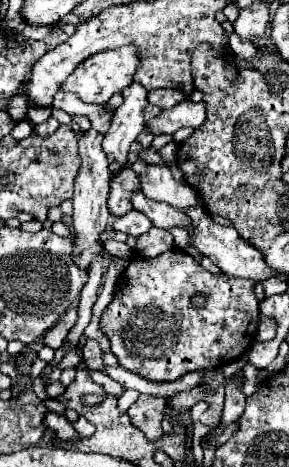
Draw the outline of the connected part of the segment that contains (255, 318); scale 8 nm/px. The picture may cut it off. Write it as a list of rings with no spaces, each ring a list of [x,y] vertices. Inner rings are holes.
[[[172,249],[172,253],[162,253],[160,257],[154,257],[154,259],[148,259],[148,257],[134,257],[130,259],[130,265],[120,273],[118,281],[116,281],[116,291],[114,291],[114,299],[110,301],[110,305],[104,309],[102,317],[100,317],[100,329],[106,333],[106,337],[110,339],[110,345],[112,345],[112,353],[116,355],[120,367],[148,379],[148,381],[156,381],[156,383],[162,383],[162,381],[176,381],[180,377],[184,377],[186,373],[192,373],[192,371],[206,371],[206,369],[214,369],[214,367],[222,367],[226,363],[232,363],[232,361],[238,361],[244,353],[250,351],[250,347],[254,345],[256,341],[256,331],[258,331],[258,321],[260,321],[260,311],[258,311],[258,299],[254,295],[254,285],[256,281],[244,281],[240,277],[228,277],[226,273],[210,273],[206,269],[202,269],[194,257],[190,257],[188,253],[184,253],[182,249]],[[196,295],[202,295],[204,297],[204,305],[196,307],[192,303],[192,299]]]

